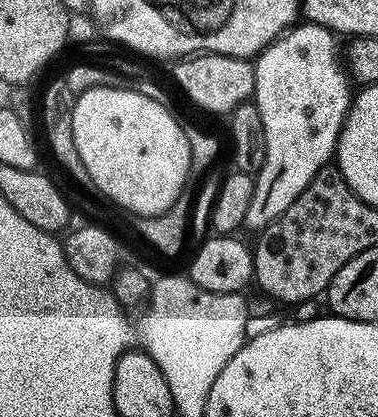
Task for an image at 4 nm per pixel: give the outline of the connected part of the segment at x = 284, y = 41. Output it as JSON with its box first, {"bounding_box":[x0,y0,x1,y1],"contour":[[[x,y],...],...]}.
{"bounding_box":[243,21,353,233],"contour":[[[306,21],[286,30],[254,60],[255,94],[253,102],[260,111],[265,141],[264,165],[254,176],[255,188],[249,201],[249,213],[245,213],[243,227],[258,233],[271,224],[318,175],[319,170],[332,162],[339,145],[339,134],[351,108],[353,98],[349,71],[341,62],[341,45],[336,32],[328,27]]]}

